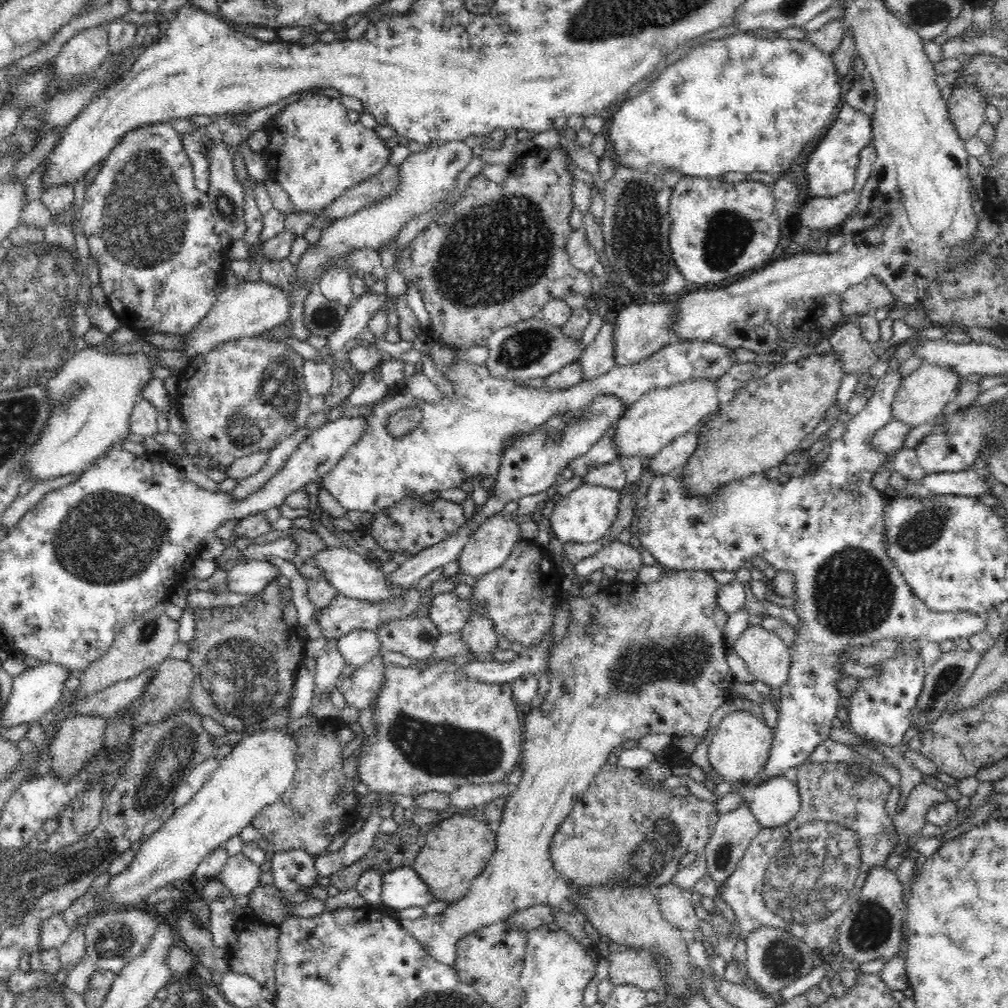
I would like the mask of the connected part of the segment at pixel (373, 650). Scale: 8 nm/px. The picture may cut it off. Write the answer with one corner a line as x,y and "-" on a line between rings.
352,630
337,638
336,647
346,664
357,667
370,662
381,651
375,630

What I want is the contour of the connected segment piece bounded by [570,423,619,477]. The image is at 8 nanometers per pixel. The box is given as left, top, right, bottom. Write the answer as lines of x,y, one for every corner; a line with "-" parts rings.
618,423
612,424
604,438
600,438
596,444
590,447
590,450
584,453
584,456
576,458
570,464
570,469
574,472
574,476
584,477
598,466
615,463
619,458
619,448
615,442
617,429

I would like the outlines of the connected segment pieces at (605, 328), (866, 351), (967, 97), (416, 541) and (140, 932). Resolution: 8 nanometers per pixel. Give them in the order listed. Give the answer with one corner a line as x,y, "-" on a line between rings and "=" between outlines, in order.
604,321
594,340
583,351
578,360
584,371
584,380
606,374
614,364
614,323
=
847,322
837,325
829,342
832,353
840,359
846,373
866,372
878,361
878,356
872,351
872,343
864,340
858,324
=
975,86
953,88
953,94
947,102
950,119
956,125
960,139
966,140
976,135
978,128
987,120
986,107
989,99
983,91
=
406,498
400,504
376,512
374,520
366,533
371,534
378,543
379,548
388,552
402,552
406,556
413,557
422,552
424,548
436,546
448,536
456,534
456,530
466,522
463,504
456,504
444,498
438,498
435,502
427,502
424,498
=
139,908
108,910
107,913
94,915
84,926
87,943
87,956
101,971
108,970
116,975
147,950
150,940
156,934
159,918

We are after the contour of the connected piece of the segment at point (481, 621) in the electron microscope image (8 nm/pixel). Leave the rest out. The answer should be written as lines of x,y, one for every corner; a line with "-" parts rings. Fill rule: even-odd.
472,616
460,631
461,639
467,644
474,658
487,659
498,644
498,633
490,617

